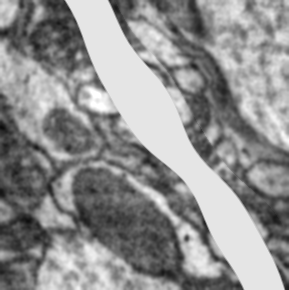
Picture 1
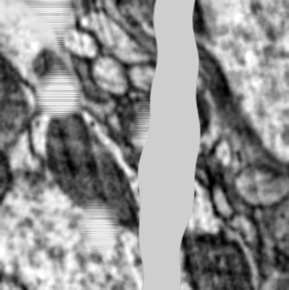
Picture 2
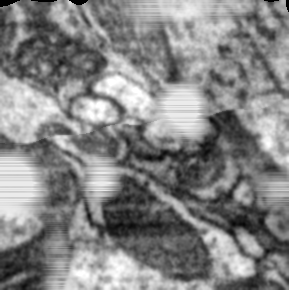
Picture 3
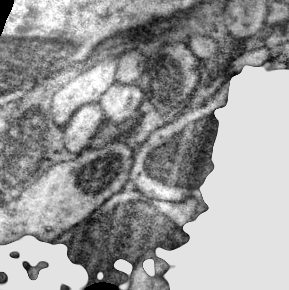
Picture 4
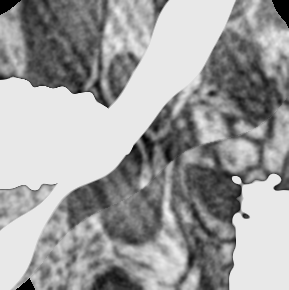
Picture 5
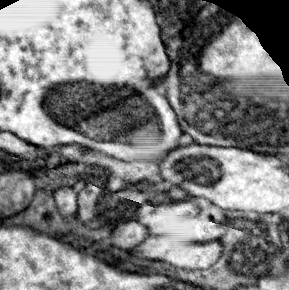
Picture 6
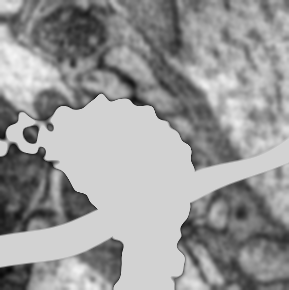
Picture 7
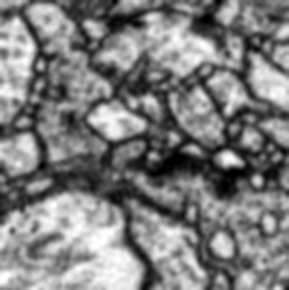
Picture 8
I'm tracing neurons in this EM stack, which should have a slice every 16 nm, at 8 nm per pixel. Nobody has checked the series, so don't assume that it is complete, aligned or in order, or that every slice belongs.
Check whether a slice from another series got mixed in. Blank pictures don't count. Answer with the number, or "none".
8

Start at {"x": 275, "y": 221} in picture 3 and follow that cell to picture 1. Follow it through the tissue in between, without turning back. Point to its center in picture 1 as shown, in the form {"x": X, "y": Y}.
{"x": 275, "y": 180}

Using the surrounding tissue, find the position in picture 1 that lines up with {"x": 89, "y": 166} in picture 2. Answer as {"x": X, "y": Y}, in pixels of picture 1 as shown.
{"x": 128, "y": 217}

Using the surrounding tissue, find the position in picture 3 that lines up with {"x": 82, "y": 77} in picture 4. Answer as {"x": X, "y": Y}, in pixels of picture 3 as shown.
{"x": 144, "y": 94}

